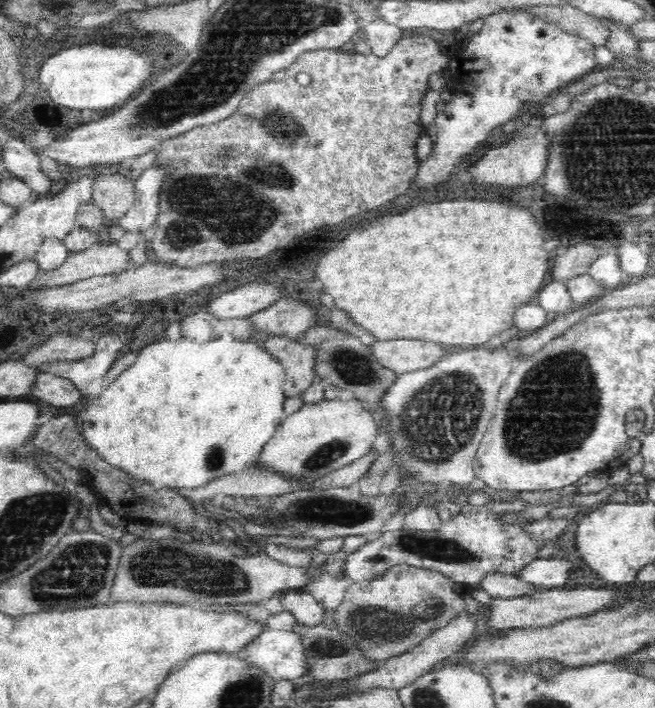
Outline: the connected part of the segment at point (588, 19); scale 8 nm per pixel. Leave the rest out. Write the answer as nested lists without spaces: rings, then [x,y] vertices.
[[[572,5],[532,7],[530,12],[536,15],[544,15],[550,21],[556,21],[564,29],[576,33],[585,38],[590,45],[604,46],[614,31],[611,26],[604,26],[598,18],[586,14]]]

